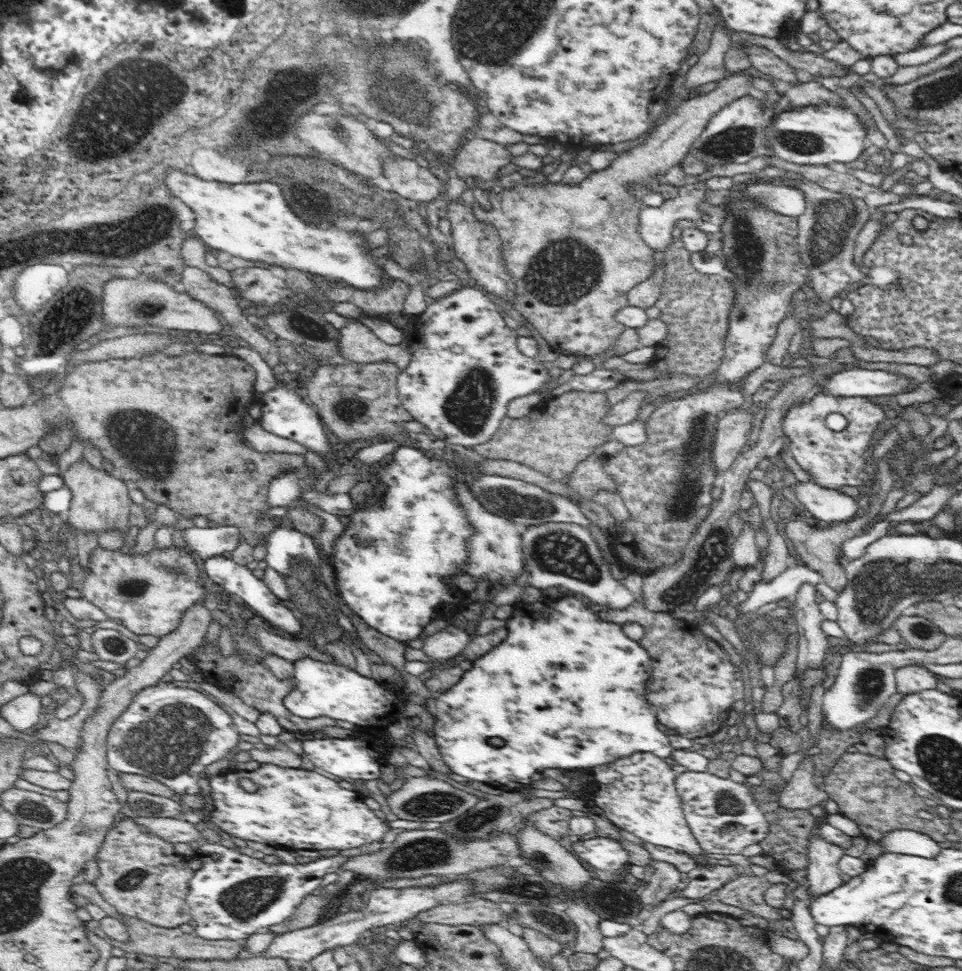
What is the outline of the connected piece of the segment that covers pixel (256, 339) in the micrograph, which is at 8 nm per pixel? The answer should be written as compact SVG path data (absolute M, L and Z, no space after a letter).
M187 265L183 269L181 281L184 283L187 296L196 298L197 301L204 302L210 309L220 314L221 318L224 320L224 324L229 324L236 331L235 338L246 340L271 368L276 367L280 363L280 353L277 351L277 346L259 332L255 319L248 318L242 313L242 309L240 309L238 305L239 301L232 294L232 288L214 281L204 270Z

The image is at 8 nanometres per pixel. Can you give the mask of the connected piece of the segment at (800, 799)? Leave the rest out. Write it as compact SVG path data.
M801 762L791 781L780 791L778 802L784 809L809 809L822 802L811 763Z

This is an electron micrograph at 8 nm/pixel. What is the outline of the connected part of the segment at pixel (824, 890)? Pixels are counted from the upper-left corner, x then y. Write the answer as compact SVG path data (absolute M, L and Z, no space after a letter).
M811 834L808 838L806 880L808 893L814 895L810 900L829 894L845 884L840 878L841 870L838 866L840 857L844 855L841 846L826 842L820 834Z

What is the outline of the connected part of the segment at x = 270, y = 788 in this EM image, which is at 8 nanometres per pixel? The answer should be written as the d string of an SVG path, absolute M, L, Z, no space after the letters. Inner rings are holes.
M262 763L260 768L253 771L221 772L211 776L209 784L214 810L206 818L231 837L242 840L276 840L276 844L268 846L284 848L302 848L306 844L306 850L344 850L381 841L390 829L387 822L374 815L364 803L365 796L340 788L334 780L310 770L280 768L271 763ZM240 778L250 778L256 782L258 790L247 792L238 783Z

